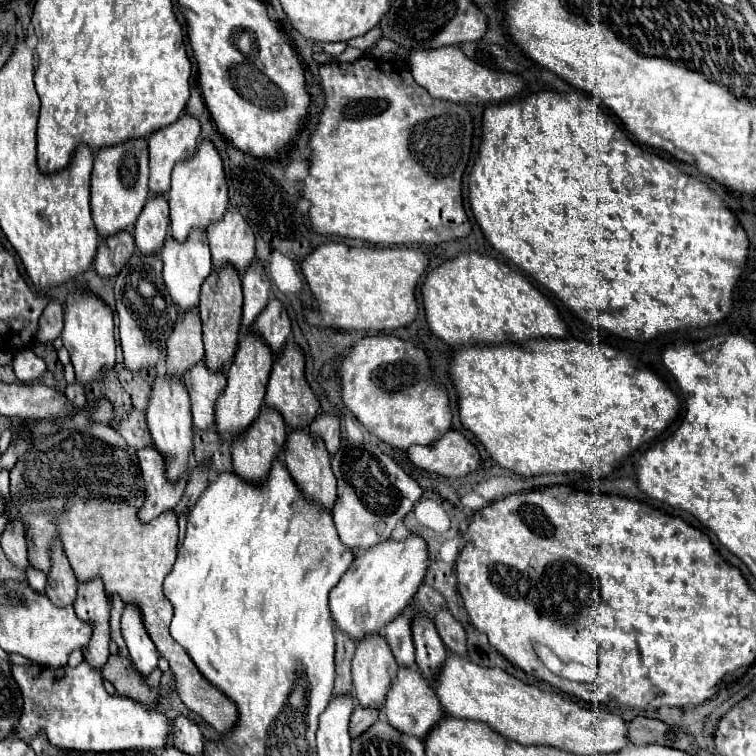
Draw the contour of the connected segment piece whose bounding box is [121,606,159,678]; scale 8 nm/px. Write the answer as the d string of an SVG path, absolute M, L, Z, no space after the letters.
M125 606L123 616L121 616L121 632L127 642L127 648L129 648L129 654L131 654L131 660L135 664L137 672L143 678L147 678L153 670L157 670L159 654L141 622L137 608Z

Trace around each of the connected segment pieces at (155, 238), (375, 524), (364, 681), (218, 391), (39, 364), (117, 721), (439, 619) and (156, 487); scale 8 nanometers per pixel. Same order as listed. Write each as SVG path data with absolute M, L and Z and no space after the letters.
M151 196L135 224L135 244L145 256L161 254L169 236L169 206L163 196Z
M367 438L363 446L343 444L333 458L333 474L339 490L333 508L333 522L341 542L351 550L365 550L387 540L395 524L411 512L413 504L423 494L419 484L381 452L375 438Z
M381 636L357 644L353 656L353 688L359 706L383 712L383 704L397 676L397 662Z
M199 362L195 368L191 368L185 374L183 384L191 398L191 412L193 412L195 428L199 428L199 430L211 428L217 400L223 394L225 374L223 372L217 372L217 374L207 372L205 362Z
M30 349L18 352L13 358L12 365L17 378L25 384L39 382L47 372L45 362Z
M81 662L75 668L63 666L55 670L37 670L33 666L13 666L11 672L23 696L23 712L13 734L27 744L31 744L31 740L39 732L43 732L49 744L53 744L55 748L71 750L71 752L123 752L133 748L151 750L151 748L161 748L169 742L169 734L171 734L169 718L165 718L159 710L147 710L143 704L137 704L131 698L107 694L101 682L101 674L93 672L87 666L87 662Z
M439 608L439 612L435 614L433 622L435 622L435 628L437 628L443 644L449 650L459 652L459 654L465 656L467 654L467 648L465 648L465 630L463 630L461 622L455 620L447 608Z
M153 446L137 450L137 458L139 458L143 482L145 482L145 502L139 508L137 516L139 516L139 522L145 524L155 520L155 516L161 516L167 510L173 510L181 500L187 482L179 480L179 484L171 484L165 478L163 456Z

